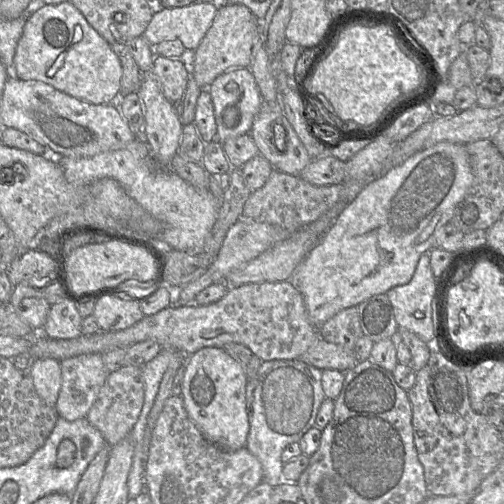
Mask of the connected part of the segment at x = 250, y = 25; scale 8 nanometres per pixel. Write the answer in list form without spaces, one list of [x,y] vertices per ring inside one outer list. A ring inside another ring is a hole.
[[[218,4],[218,10],[214,17],[211,27],[194,51],[185,51],[184,57],[171,58],[179,59],[201,89],[208,88],[210,84],[224,72],[233,68],[249,68],[251,52],[255,38],[260,33],[260,21],[254,16],[248,7],[242,4]]]

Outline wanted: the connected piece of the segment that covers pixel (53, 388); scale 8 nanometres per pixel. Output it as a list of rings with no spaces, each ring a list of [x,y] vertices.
[[[54,358],[32,359],[29,373],[37,394],[49,406],[56,406],[61,389],[60,361]]]

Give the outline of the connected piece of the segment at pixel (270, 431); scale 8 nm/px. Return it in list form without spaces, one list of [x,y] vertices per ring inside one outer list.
[[[270,360],[270,361],[263,361],[260,368],[258,369],[257,374],[255,377],[250,379],[249,387],[246,387],[246,411],[248,415],[248,422],[249,422],[249,432],[246,440],[246,448],[248,451],[253,454],[261,463],[262,470],[263,470],[263,481],[268,483],[272,487],[276,486],[278,483],[283,481],[282,478],[282,471],[283,471],[283,461],[281,459],[282,452],[284,448],[292,443],[299,443],[302,436],[310,430],[312,427],[316,427],[316,417],[318,411],[322,405],[322,402],[326,398],[323,388],[322,388],[322,370],[314,367],[313,365],[307,364],[301,360]]]

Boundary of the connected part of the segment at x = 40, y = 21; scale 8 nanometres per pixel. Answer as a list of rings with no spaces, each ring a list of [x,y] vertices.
[[[34,3],[17,43],[14,76],[47,83],[81,101],[112,104],[119,99],[122,66],[111,45],[71,3]]]

